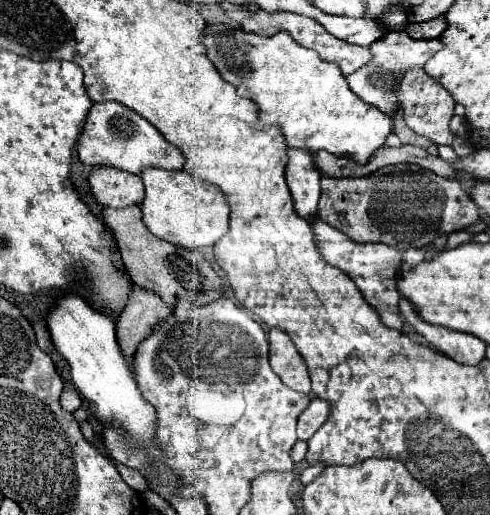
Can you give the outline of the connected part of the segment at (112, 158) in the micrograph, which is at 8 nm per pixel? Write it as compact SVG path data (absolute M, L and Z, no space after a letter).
M114 101L94 103L90 107L86 125L82 129L82 137L78 141L78 153L84 165L104 165L134 175L140 175L148 167L162 167L169 171L178 171L184 167L182 153L172 143L168 143L152 123L148 123L136 111Z

